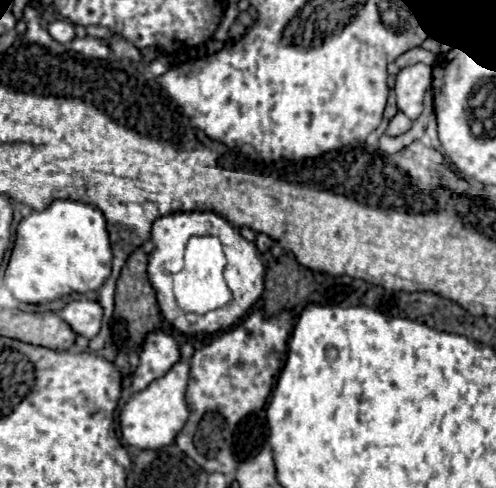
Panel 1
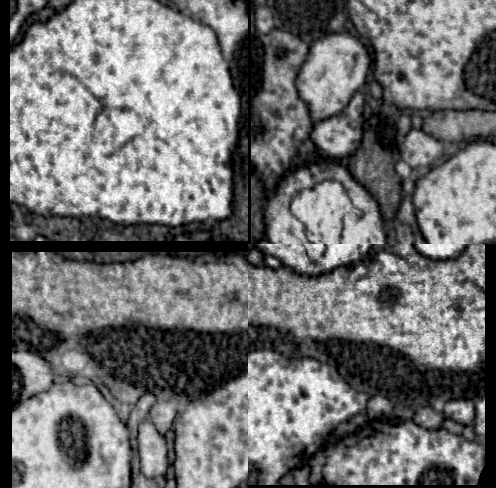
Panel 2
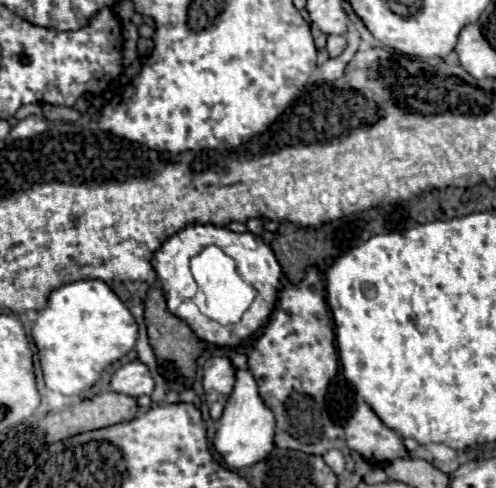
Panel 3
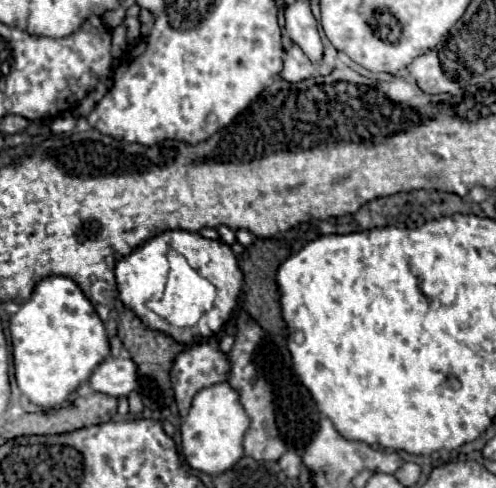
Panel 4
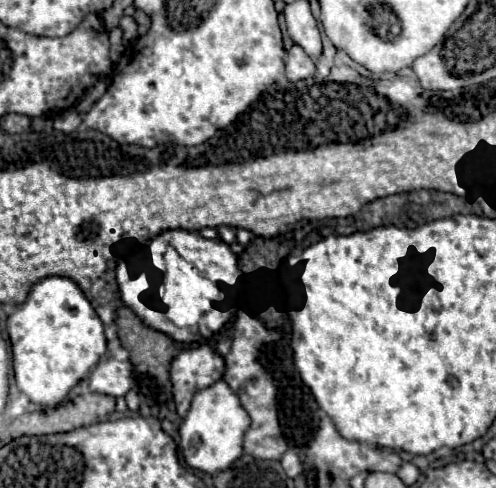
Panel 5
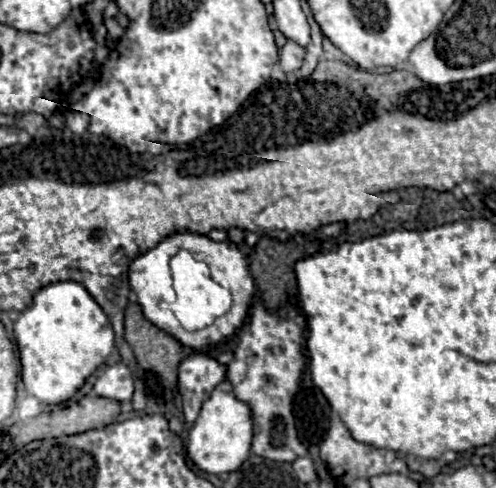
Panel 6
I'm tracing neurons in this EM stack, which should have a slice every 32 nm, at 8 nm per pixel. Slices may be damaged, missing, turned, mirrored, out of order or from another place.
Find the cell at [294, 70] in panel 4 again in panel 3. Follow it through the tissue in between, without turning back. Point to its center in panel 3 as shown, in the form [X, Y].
[336, 45]

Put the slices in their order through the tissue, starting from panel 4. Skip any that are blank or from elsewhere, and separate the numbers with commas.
4, 5, 2, 6, 1, 3

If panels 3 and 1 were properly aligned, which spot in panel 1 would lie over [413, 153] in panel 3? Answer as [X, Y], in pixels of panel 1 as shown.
[436, 255]

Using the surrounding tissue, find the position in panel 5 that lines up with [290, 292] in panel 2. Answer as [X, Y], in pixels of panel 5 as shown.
[183, 208]

